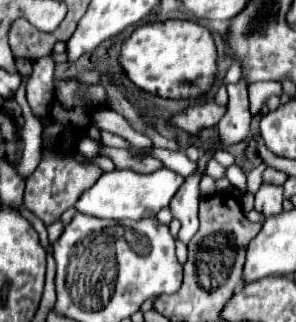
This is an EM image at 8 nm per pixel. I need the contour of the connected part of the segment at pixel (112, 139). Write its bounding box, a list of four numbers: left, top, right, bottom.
[100,130,130,149]

